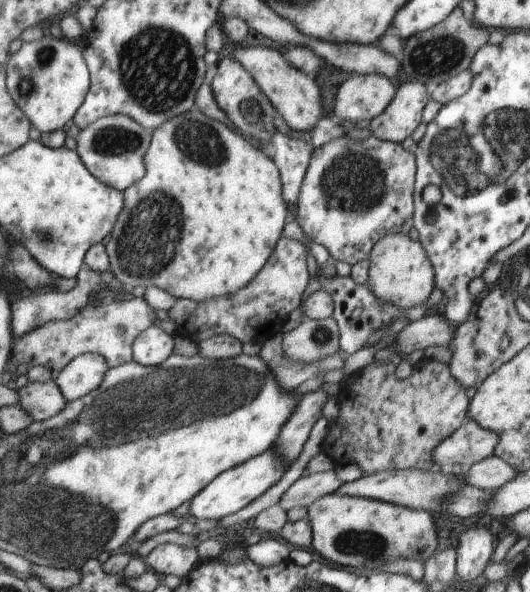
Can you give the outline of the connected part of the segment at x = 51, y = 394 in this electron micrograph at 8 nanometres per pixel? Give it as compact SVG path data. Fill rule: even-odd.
M48 380L46 383L28 382L18 388L20 395L19 406L30 413L35 421L52 419L66 407L66 399L62 395L57 383Z

